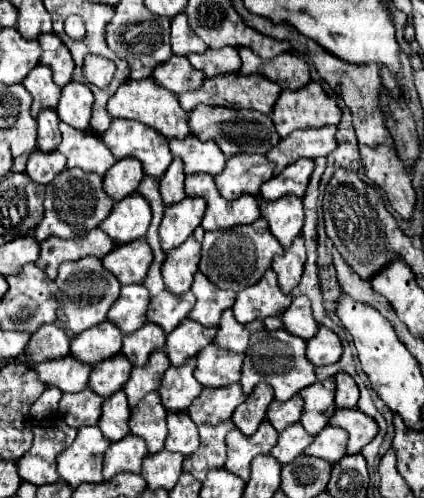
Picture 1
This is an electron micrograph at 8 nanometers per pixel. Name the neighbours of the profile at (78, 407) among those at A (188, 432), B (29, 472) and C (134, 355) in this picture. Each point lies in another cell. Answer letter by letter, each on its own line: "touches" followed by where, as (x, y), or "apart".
A: apart
B: touches (66, 422)
C: apart

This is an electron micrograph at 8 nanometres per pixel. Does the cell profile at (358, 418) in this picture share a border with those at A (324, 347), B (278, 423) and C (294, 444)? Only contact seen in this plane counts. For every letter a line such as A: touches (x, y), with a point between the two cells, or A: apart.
A: apart
B: apart
C: apart

